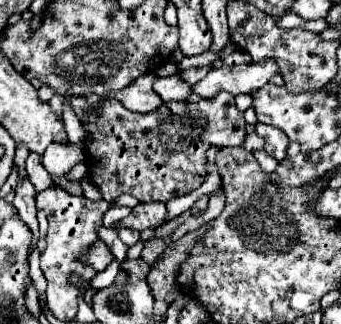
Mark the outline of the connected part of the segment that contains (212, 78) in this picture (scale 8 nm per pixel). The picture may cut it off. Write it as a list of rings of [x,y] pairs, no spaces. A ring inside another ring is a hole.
[[[270,59],[264,63],[250,63],[250,65],[220,65],[212,67],[210,73],[200,79],[196,85],[192,85],[192,93],[200,95],[200,99],[214,99],[220,91],[238,95],[238,93],[250,93],[264,87],[264,83],[270,81],[278,73],[278,65]]]

